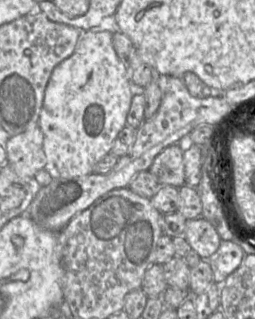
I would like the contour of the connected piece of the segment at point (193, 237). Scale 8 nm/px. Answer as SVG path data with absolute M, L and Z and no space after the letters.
M202 216L186 221L183 236L202 259L214 254L222 241L214 226Z

